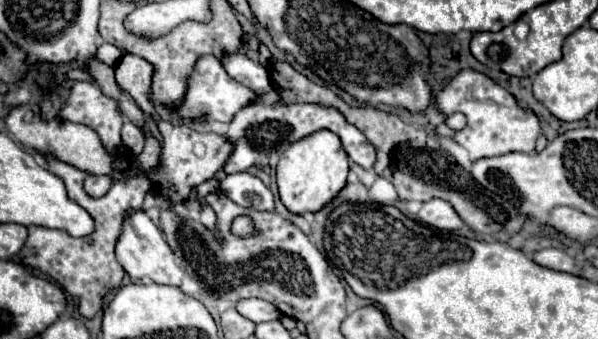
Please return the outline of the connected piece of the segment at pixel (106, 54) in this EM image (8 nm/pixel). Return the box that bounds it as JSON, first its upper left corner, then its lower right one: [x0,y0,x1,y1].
[97,42,123,66]

